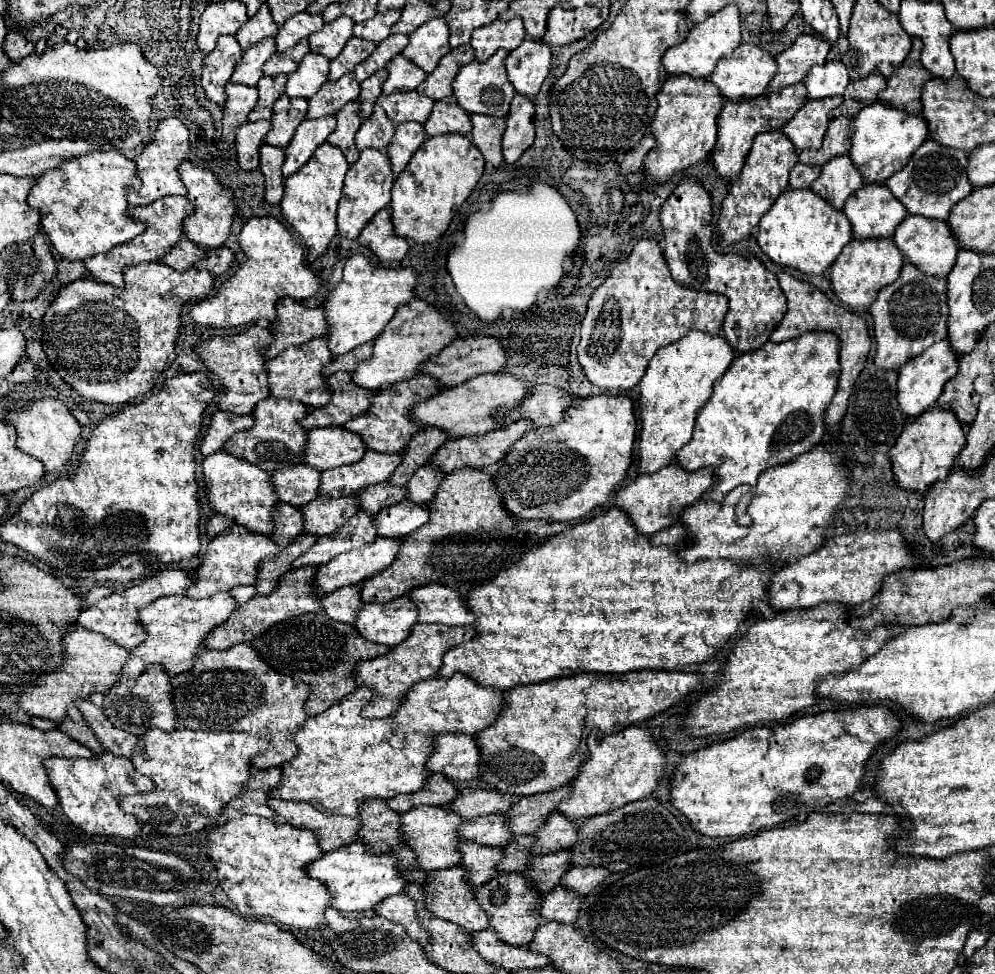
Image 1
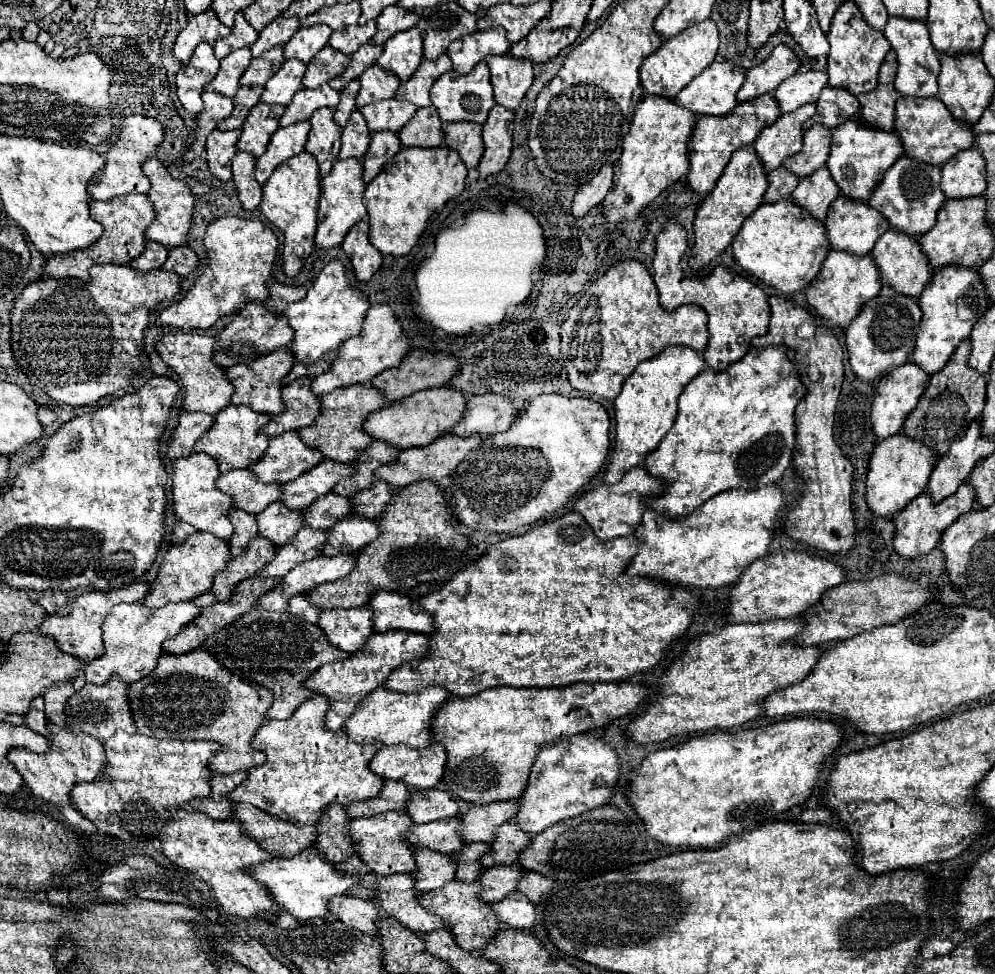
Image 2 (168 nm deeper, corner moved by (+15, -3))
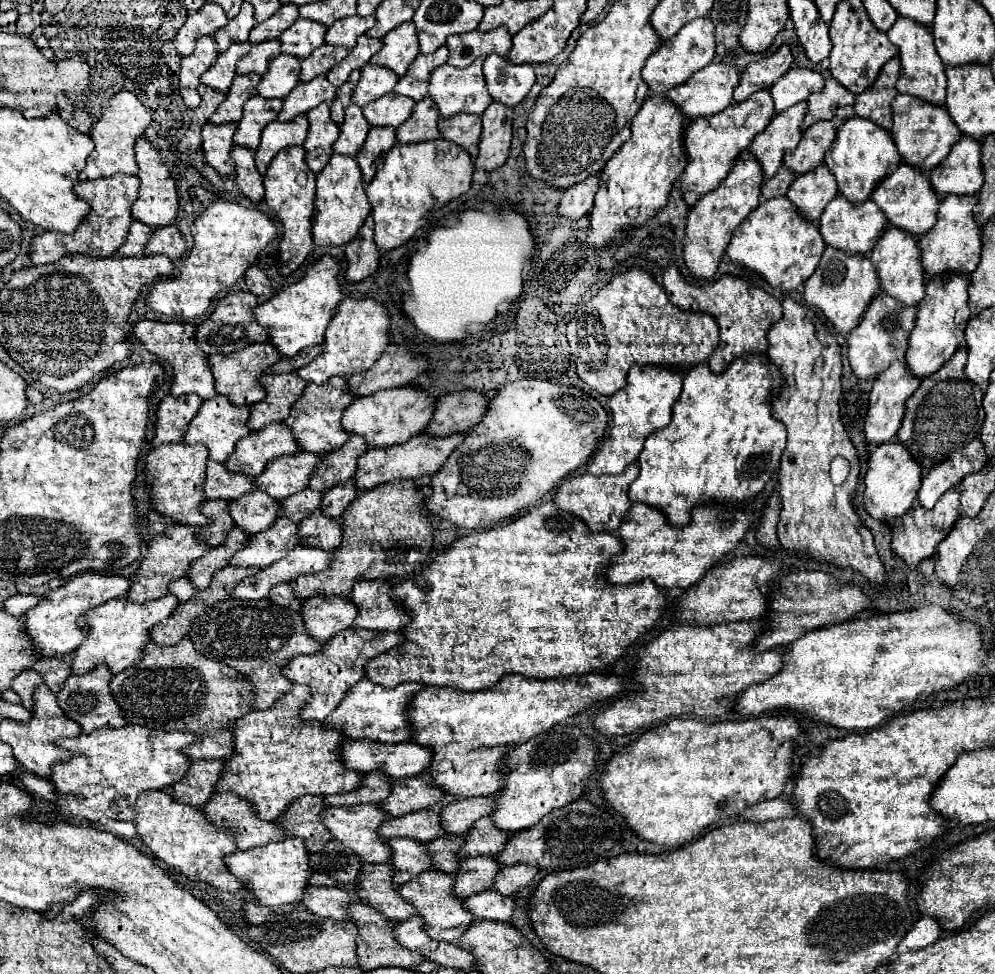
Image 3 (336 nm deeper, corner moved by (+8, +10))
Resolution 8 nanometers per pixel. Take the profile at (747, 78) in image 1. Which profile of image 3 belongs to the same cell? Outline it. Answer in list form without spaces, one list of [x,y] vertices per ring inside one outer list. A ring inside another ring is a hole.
[[[709,64],[707,68],[695,72],[695,76],[691,76],[691,80],[687,80],[685,84],[679,84],[667,90],[665,98],[671,100],[681,110],[683,116],[693,120],[699,116],[713,116],[725,110],[733,100],[733,90],[737,88],[737,84],[739,84],[737,68],[727,66],[727,64]]]

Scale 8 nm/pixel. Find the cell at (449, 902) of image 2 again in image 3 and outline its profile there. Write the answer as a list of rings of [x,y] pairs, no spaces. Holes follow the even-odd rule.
[[[427,870],[421,872],[419,876],[413,876],[409,882],[405,882],[403,886],[397,888],[399,896],[403,900],[407,900],[409,904],[413,904],[413,908],[417,910],[417,914],[423,918],[427,934],[433,940],[443,940],[443,942],[457,942],[463,932],[469,928],[469,924],[475,920],[475,916],[471,916],[471,912],[467,912],[461,904],[459,898],[453,896],[453,876],[439,872],[439,870]]]

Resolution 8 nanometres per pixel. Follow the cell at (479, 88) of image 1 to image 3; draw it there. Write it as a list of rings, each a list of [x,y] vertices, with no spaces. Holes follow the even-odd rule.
[[[479,56],[467,68],[455,68],[455,66],[443,64],[431,72],[429,98],[437,104],[441,118],[451,118],[451,116],[461,114],[461,112],[483,114],[487,110],[487,106],[493,102],[489,92],[487,92],[485,80],[483,80],[483,60],[485,60],[485,56]]]

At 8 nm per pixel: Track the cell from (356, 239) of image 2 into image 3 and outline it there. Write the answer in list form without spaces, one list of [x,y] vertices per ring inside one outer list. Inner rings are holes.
[[[367,216],[365,224],[357,232],[357,236],[345,246],[347,272],[345,278],[349,282],[361,282],[371,276],[379,264],[379,250],[373,242],[373,216]]]

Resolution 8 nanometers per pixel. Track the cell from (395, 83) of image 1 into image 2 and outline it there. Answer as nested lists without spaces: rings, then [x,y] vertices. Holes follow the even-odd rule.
[[[372,65],[360,75],[360,91],[356,97],[356,107],[364,107],[368,103],[390,99],[396,95],[400,87],[400,79],[394,73],[388,73],[388,69],[380,69],[380,65]]]

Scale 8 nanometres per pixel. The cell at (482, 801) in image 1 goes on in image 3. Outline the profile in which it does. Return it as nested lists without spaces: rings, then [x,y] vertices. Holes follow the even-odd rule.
[[[401,778],[391,782],[391,794],[379,806],[387,812],[387,816],[403,816],[441,802],[443,798],[443,790],[425,784],[421,778]]]

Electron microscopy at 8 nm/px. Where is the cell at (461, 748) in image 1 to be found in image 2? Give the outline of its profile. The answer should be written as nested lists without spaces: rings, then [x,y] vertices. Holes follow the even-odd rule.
[[[432,743],[426,749],[392,745],[378,749],[370,765],[374,773],[386,779],[404,781],[416,789],[434,789],[442,781],[446,759],[446,749],[440,743]]]

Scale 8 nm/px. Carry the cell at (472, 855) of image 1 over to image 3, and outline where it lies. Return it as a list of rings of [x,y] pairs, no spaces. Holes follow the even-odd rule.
[[[391,838],[389,844],[395,884],[405,884],[409,878],[431,868],[431,858],[425,852],[425,844],[407,838]]]

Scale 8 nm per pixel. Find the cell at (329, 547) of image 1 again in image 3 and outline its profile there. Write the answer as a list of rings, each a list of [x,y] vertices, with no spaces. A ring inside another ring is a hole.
[[[279,518],[279,520],[275,520],[275,524],[271,524],[271,528],[267,528],[267,532],[251,534],[245,548],[235,552],[235,556],[231,556],[231,560],[229,560],[229,564],[265,568],[265,566],[273,564],[275,560],[287,556],[289,550],[297,548],[297,544],[299,544],[297,524],[287,518]]]

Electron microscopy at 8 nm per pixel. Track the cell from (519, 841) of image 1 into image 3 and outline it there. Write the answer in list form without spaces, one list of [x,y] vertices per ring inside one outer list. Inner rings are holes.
[[[439,836],[439,840],[431,840],[425,844],[427,854],[433,860],[433,868],[455,874],[459,868],[457,850],[461,848],[461,836]]]

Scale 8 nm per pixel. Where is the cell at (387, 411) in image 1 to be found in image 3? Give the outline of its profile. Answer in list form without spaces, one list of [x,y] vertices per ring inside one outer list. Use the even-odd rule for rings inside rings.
[[[339,376],[329,378],[323,386],[309,382],[307,388],[303,390],[299,404],[291,408],[291,416],[287,416],[287,420],[283,422],[287,424],[287,428],[293,430],[293,436],[303,452],[307,450],[313,454],[327,454],[333,448],[339,448],[349,438],[347,432],[341,428],[341,414],[347,408],[347,404],[351,404],[353,398],[355,396],[347,390],[345,378],[339,378]]]

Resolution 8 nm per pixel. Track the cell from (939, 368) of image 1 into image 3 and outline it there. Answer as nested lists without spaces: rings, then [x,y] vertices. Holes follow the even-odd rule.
[[[897,360],[887,368],[887,372],[881,372],[875,378],[875,384],[869,392],[869,408],[867,408],[867,418],[865,418],[865,444],[867,446],[879,446],[885,442],[891,442],[901,426],[901,420],[905,416],[905,400],[919,388],[919,380],[911,376],[911,372],[905,368],[903,360]]]

